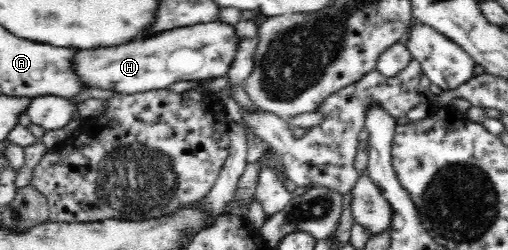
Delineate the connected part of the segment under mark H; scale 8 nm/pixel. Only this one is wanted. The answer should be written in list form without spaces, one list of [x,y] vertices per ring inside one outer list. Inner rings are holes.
[[[210,21],[164,30],[148,40],[130,40],[123,45],[78,49],[75,68],[87,87],[136,94],[161,90],[178,81],[198,81],[227,76],[236,61],[240,35],[236,27],[223,21]]]

